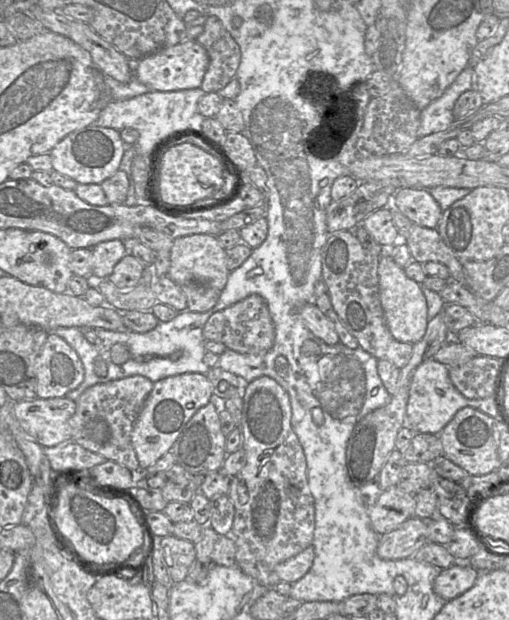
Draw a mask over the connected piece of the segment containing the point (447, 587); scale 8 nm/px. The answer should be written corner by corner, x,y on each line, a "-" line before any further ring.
456,562
441,569
433,584
434,592
446,601
452,600
469,590
478,578
480,571
468,562

